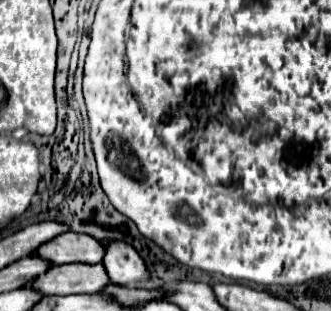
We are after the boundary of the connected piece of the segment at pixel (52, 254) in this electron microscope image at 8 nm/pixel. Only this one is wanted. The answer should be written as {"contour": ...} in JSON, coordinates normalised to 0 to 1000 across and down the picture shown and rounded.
{"contour":[[[202,743],[202,756],[184,756],[148,781],[124,781],[100,820],[124,820],[130,833],[148,833],[160,852],[184,846],[305,846],[311,833],[311,788],[305,775],[251,756]]]}

